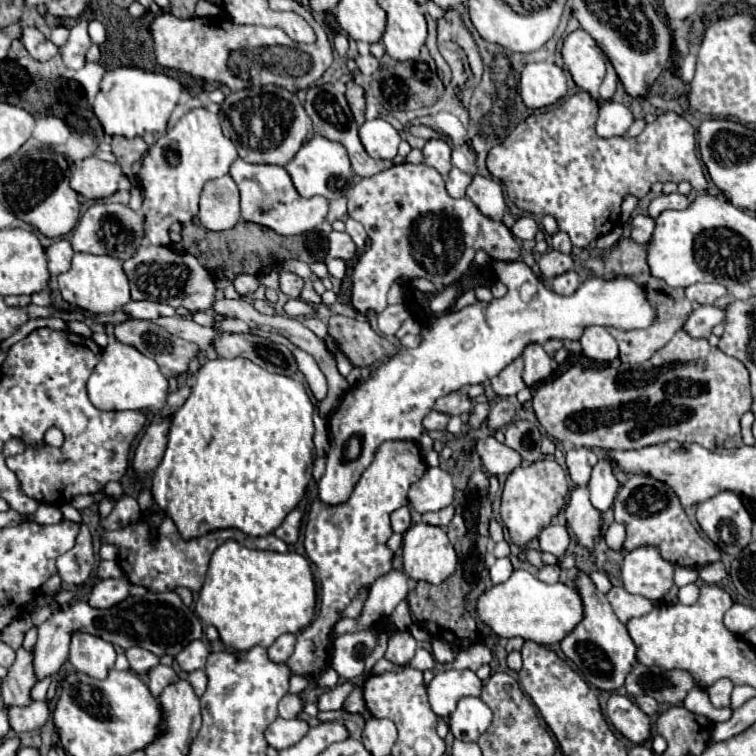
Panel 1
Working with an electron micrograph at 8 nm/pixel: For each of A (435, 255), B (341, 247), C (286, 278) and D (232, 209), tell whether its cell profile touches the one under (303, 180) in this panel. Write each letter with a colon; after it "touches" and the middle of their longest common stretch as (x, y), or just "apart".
A: touches (349, 188)
B: apart
C: apart
D: apart

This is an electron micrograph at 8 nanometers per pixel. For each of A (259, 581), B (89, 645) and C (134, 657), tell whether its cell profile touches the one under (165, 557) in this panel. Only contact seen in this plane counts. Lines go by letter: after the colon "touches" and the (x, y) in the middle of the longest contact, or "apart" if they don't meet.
A: touches (241, 544)
B: apart
C: apart

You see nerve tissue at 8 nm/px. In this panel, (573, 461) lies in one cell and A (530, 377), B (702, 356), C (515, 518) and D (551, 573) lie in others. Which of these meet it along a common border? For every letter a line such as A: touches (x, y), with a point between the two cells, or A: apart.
A: apart
B: touches (583, 446)
C: touches (567, 473)
D: apart

